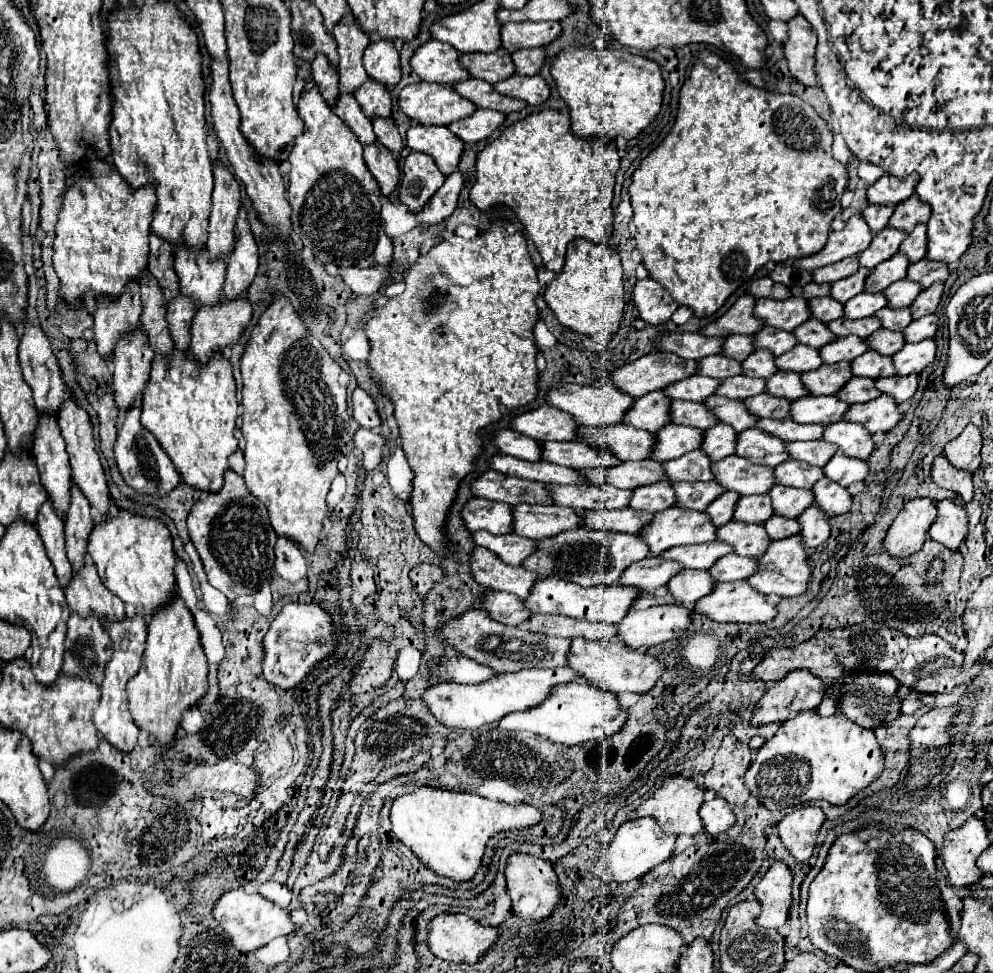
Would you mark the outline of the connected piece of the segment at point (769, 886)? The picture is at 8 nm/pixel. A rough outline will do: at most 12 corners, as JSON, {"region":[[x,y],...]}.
{"region":[[775,861],[755,889],[759,927],[779,929],[791,911],[793,875]]}

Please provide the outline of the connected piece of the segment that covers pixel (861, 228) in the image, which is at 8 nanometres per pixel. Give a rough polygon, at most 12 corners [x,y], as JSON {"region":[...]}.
{"region":[[853,215],[845,229],[833,231],[827,245],[803,265],[831,265],[867,249],[873,239],[863,215]]}

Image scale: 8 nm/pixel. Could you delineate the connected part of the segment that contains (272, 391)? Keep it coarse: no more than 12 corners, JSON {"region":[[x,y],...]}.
{"region":[[283,295],[241,357],[245,485],[313,553],[341,367]]}

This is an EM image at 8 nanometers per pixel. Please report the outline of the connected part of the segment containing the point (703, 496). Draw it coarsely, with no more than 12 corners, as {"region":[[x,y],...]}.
{"region":[[717,481],[673,483],[677,505],[705,511],[727,489]]}

